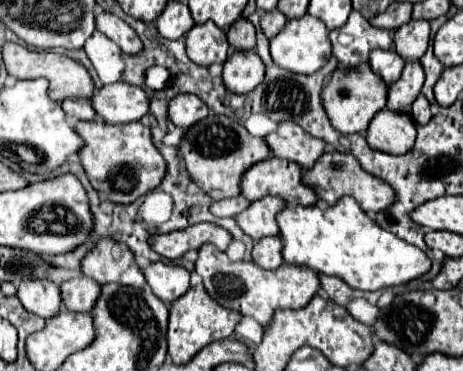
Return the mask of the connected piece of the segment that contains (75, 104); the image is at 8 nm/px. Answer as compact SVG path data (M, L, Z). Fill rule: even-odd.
M65 99L61 101L61 107L73 119L93 119L95 117L95 111L87 99Z

